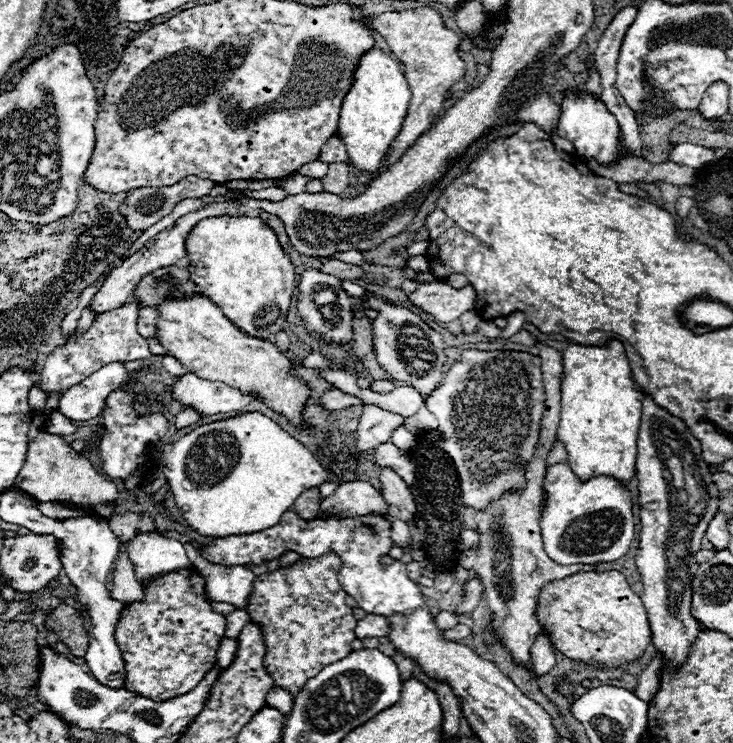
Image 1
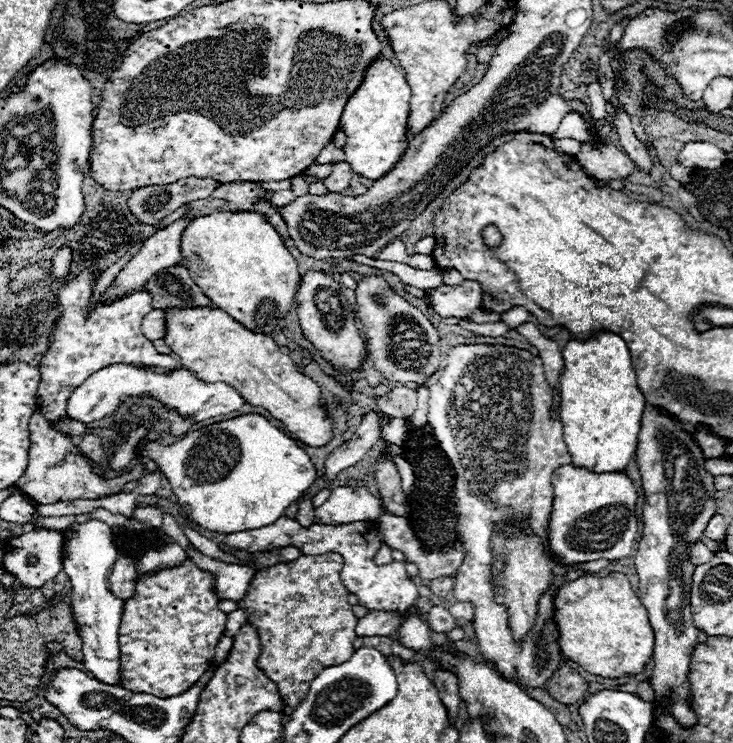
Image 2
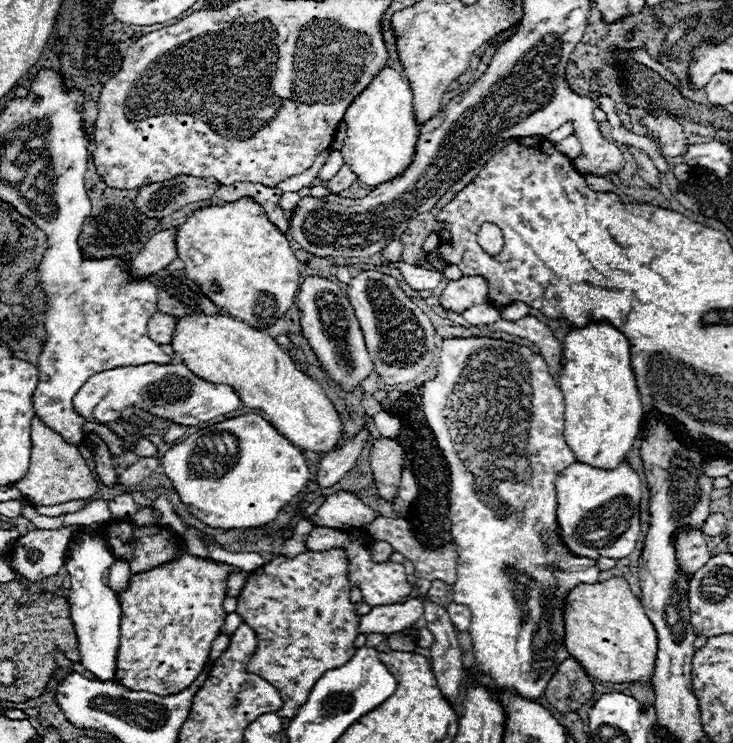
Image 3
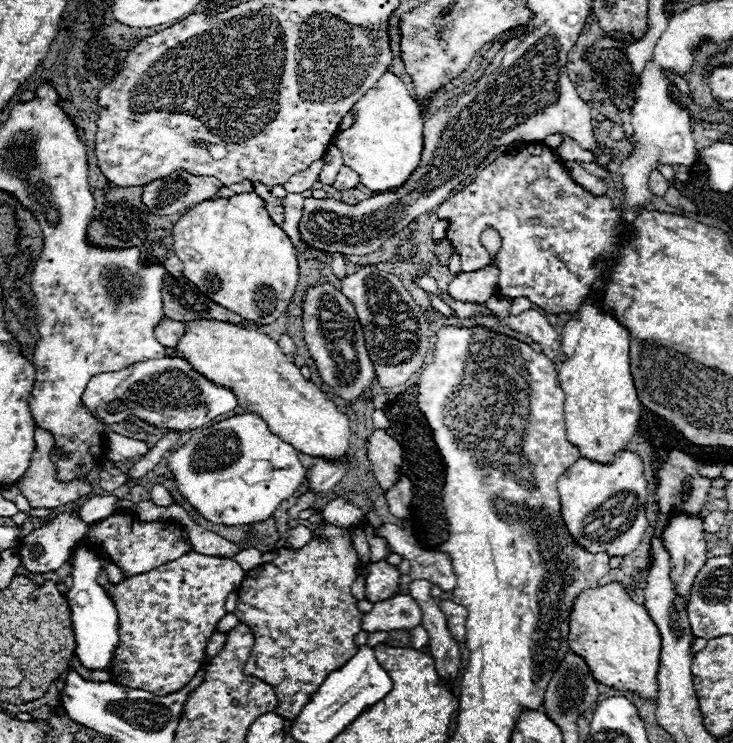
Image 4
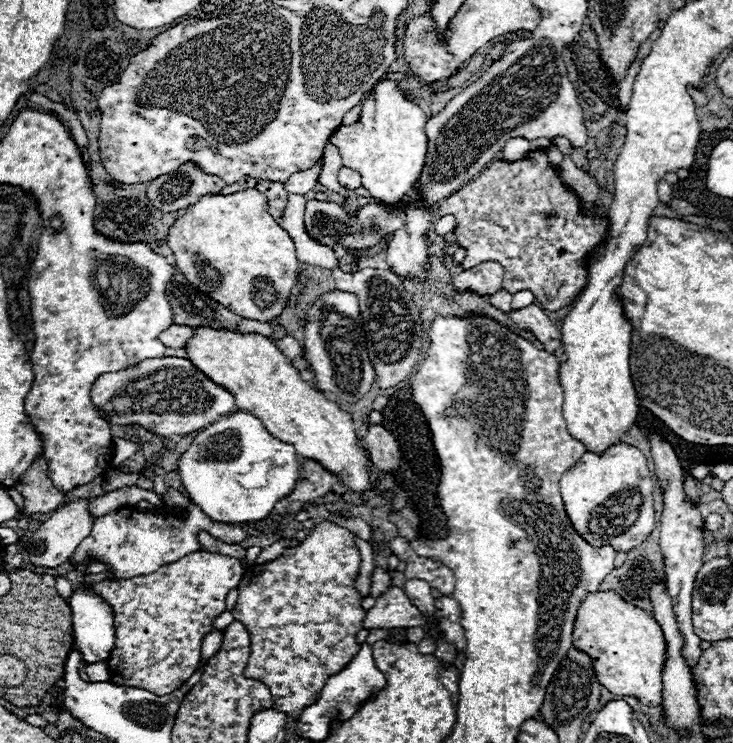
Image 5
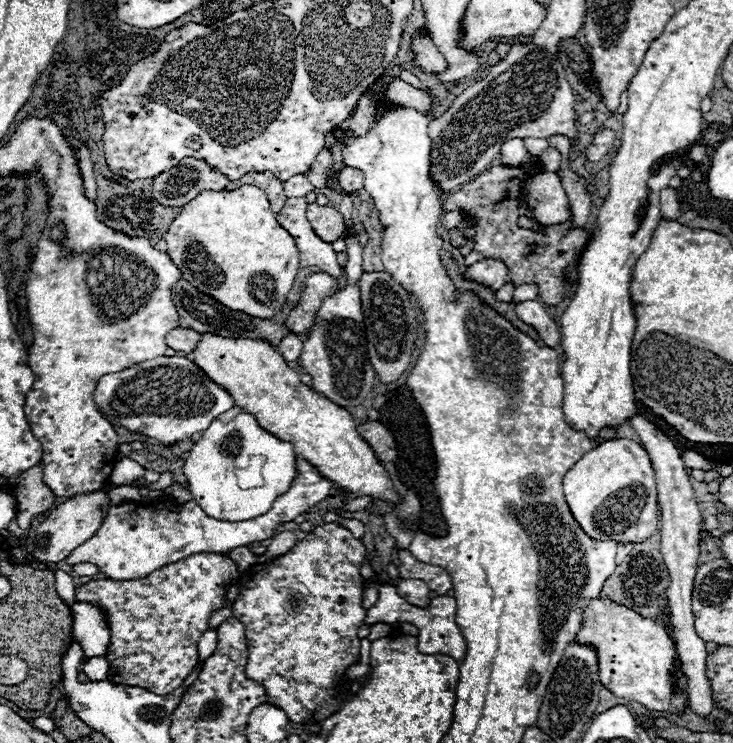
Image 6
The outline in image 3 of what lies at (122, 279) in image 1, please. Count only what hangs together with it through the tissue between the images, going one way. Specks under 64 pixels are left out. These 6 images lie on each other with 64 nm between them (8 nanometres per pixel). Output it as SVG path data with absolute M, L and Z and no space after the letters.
M176 228L164 230L164 232L154 234L146 242L146 246L132 260L132 276L134 278L146 278L148 274L156 274L158 270L166 268L174 258L178 258L174 234L176 234Z

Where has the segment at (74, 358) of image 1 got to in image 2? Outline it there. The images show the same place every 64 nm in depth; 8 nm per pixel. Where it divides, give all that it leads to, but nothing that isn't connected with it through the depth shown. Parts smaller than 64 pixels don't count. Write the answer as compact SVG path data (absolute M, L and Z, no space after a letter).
M62 246L62 248L58 248L56 252L54 252L54 256L52 256L52 266L50 266L50 272L52 272L52 276L54 278L64 278L64 276L68 276L72 282L66 282L64 286L60 286L60 290L56 292L58 294L58 306L60 306L60 314L58 314L58 320L56 320L56 324L54 324L54 328L56 328L56 334L54 334L54 342L50 344L50 348L42 354L42 362L40 362L40 386L38 386L38 390L36 390L36 396L40 396L42 398L42 404L38 406L38 410L42 412L42 416L48 420L48 422L56 422L56 420L60 420L60 418L68 418L68 420L72 420L70 416L68 416L68 412L66 412L66 404L68 404L68 396L72 394L72 390L76 390L76 386L80 386L90 374L94 374L94 372L98 372L98 370L102 370L102 368L106 368L106 366L112 366L112 364L146 364L146 366L160 366L160 368L168 368L168 370L174 370L174 368L178 368L178 362L172 358L172 356L168 356L168 354L160 354L160 352L156 352L156 348L152 346L152 342L142 334L142 320L144 320L144 316L152 310L152 294L148 292L148 290L134 290L134 292L130 292L130 294L126 294L124 298L118 298L118 300L112 300L110 304L102 304L102 302L96 302L96 308L94 308L94 312L92 314L88 314L86 310L88 310L88 304L90 304L90 298L92 298L92 294L94 294L94 282L96 282L96 272L92 270L92 268L88 268L88 270L82 270L80 274L70 274L70 264L72 264L72 250L68 248L68 246Z

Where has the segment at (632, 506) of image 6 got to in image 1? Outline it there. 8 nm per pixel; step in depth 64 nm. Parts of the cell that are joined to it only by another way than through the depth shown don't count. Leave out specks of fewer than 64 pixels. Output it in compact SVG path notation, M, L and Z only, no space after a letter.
M568 464L550 466L546 472L544 488L548 490L548 502L540 520L542 542L546 554L560 564L598 564L612 562L628 554L630 542L634 540L634 516L632 516L632 492L610 476L594 476L588 482L580 480Z

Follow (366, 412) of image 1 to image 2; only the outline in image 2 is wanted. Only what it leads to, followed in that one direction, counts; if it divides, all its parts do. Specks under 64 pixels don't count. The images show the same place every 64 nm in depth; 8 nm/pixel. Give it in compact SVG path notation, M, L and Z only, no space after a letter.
M366 414L362 418L356 434L348 442L338 446L332 454L328 454L328 458L324 460L324 472L322 472L322 476L326 480L334 480L340 472L354 466L360 458L366 456L366 452L374 444L378 444L382 440L380 426L378 426L380 416L384 416L384 414Z

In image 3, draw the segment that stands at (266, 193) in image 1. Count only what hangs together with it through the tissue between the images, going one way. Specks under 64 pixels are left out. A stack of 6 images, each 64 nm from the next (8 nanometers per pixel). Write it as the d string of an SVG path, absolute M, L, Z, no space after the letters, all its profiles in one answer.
M282 194L282 198L280 198L280 206L282 206L282 210L288 214L288 220L292 220L292 216L294 216L294 208L298 206L298 202L300 202L300 196L298 194Z

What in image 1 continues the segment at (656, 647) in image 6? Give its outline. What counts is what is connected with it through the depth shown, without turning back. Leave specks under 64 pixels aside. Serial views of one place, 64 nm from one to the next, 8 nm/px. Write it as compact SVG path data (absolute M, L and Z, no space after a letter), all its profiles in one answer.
M616 570L578 572L550 582L544 592L540 592L536 616L550 632L556 650L572 660L602 670L616 670L636 662L652 640L646 608L640 596L632 592L626 576Z

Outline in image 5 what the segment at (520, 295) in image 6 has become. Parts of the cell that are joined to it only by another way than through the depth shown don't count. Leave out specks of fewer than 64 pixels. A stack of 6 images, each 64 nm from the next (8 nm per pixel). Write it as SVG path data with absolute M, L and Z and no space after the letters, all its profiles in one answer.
M520 290L514 294L514 300L512 300L512 308L520 308L520 306L528 306L534 302L534 294L530 290Z

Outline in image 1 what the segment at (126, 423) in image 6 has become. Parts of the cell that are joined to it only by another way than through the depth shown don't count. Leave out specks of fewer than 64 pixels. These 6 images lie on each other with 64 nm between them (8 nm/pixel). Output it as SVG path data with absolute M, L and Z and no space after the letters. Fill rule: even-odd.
M112 362L90 374L84 382L72 386L60 398L58 408L70 420L92 420L100 416L100 412L106 408L110 392L130 388L134 382L136 380L124 364ZM190 372L182 374L168 386L168 394L184 408L194 408L202 416L234 412L252 402L252 396L230 388L224 382L208 382Z

